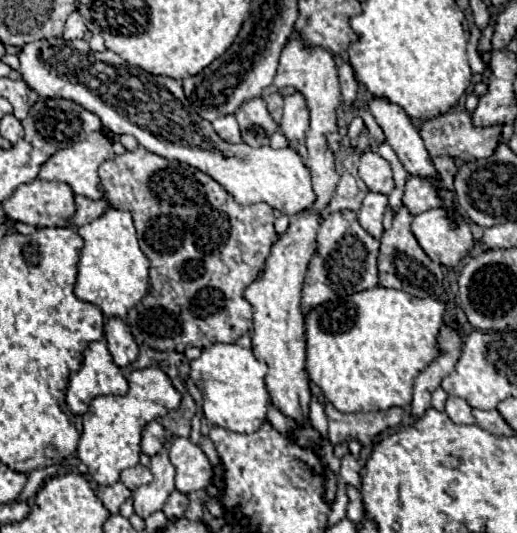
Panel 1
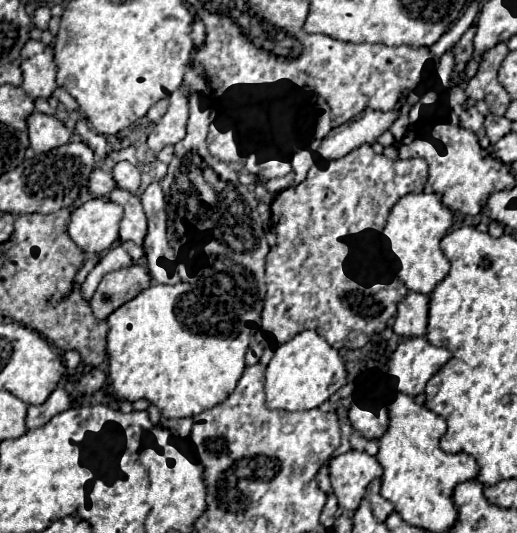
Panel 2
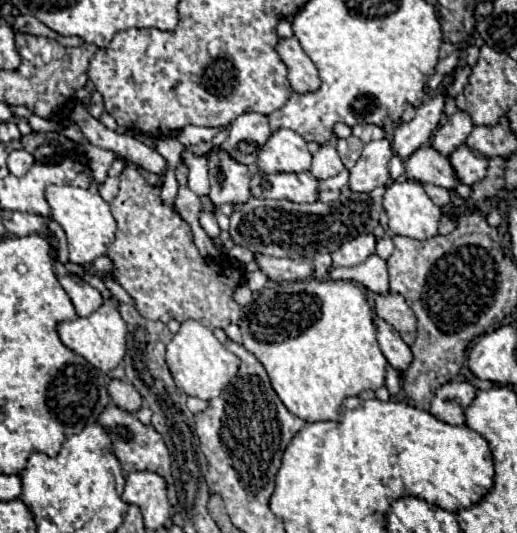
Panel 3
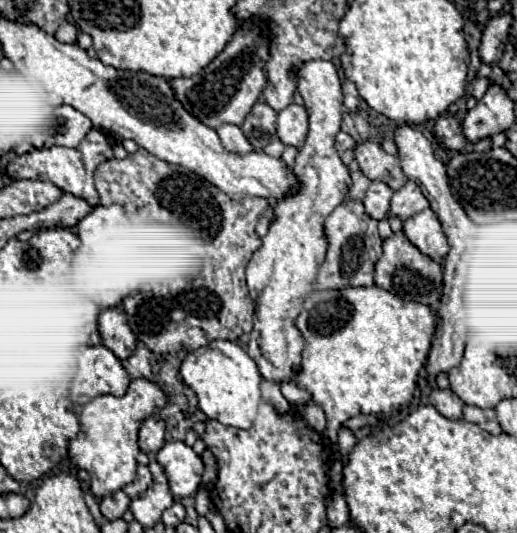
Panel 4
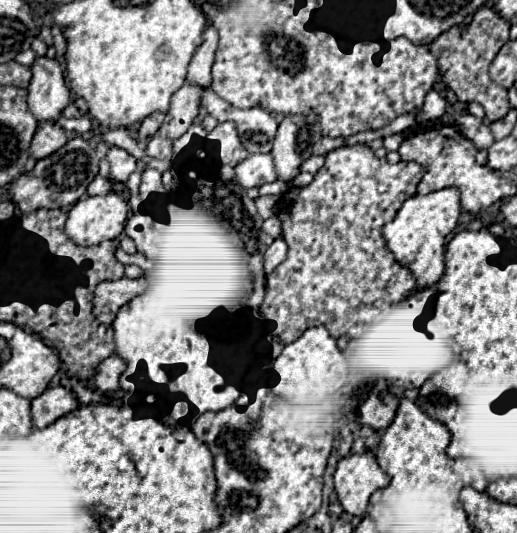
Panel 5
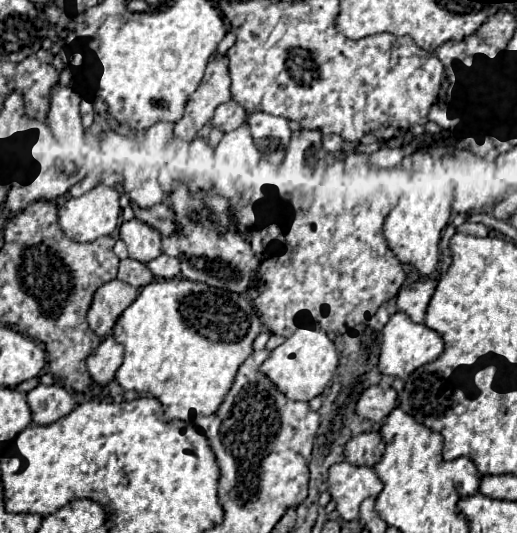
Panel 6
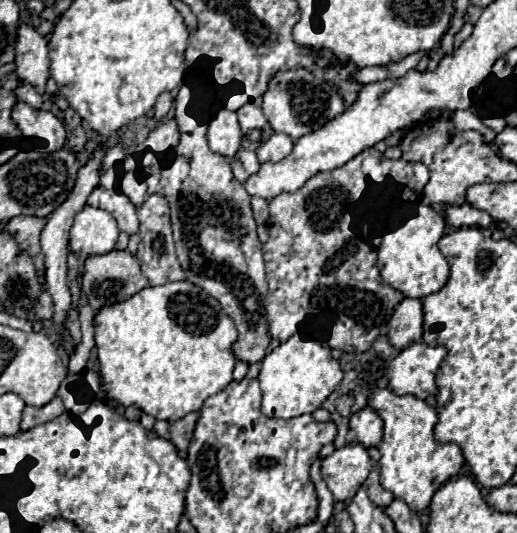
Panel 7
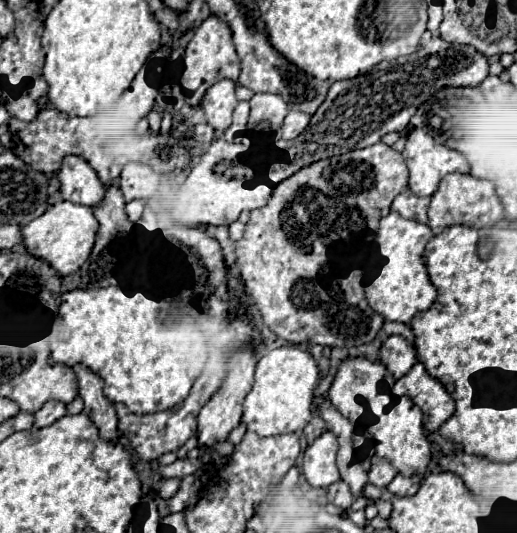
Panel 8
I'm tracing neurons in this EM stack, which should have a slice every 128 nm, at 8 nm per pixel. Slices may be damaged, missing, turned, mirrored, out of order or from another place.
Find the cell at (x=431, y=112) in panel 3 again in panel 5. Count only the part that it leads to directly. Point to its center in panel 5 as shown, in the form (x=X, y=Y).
(x=122, y=164)

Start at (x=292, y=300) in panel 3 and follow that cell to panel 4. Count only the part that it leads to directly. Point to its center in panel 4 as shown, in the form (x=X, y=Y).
(x=362, y=350)

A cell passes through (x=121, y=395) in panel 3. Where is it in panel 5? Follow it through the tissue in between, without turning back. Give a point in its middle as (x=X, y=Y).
(x=376, y=412)

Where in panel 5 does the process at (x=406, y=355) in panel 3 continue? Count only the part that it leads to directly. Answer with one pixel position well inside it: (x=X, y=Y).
(x=106, y=376)

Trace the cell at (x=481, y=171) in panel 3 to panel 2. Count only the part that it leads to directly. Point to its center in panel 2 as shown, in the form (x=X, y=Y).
(x=46, y=133)

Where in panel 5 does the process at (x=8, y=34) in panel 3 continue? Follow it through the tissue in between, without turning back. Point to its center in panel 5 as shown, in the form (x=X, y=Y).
(x=505, y=70)

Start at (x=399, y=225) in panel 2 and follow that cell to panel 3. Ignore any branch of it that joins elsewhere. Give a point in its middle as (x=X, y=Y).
(x=86, y=217)

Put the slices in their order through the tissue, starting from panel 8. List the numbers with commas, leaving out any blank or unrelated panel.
8, 1, 4, 7, 2, 5, 6, 3

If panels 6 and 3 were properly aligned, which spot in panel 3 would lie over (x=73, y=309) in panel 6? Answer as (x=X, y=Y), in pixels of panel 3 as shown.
(x=433, y=310)

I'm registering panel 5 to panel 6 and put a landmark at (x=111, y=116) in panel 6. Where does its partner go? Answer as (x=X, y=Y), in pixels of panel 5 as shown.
(x=101, y=114)

